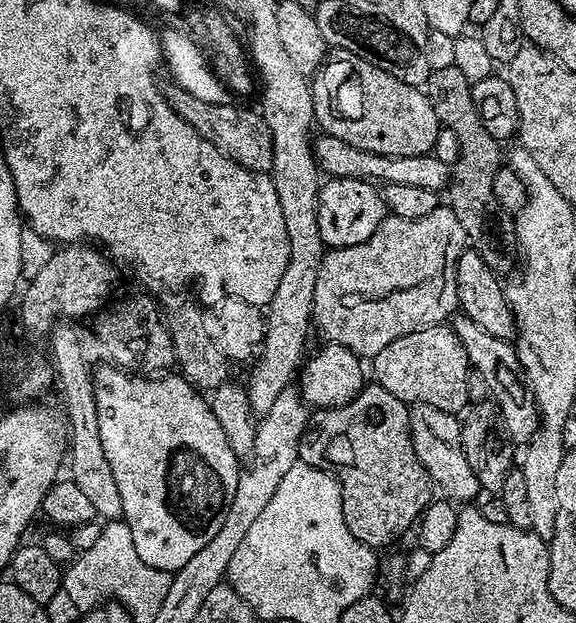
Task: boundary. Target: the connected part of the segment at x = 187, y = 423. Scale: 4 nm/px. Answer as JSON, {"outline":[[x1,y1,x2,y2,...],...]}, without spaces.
{"outline":[[112,365,96,368,93,379,93,397,97,406,97,417,99,419,99,433,101,434,101,444,103,453,107,453,107,462,111,464,111,473,115,473,115,481,119,484,119,497,123,497,123,518,125,524,131,529,131,541,135,541,135,553,147,565,166,573,178,571,215,533,219,533,219,528,227,518,227,509,231,509,231,501,235,497,235,485,239,481,241,472,239,470,239,456,227,445,227,433,223,433,223,425,215,421,215,413,212,406,203,400,202,392,196,387,192,387,179,373,165,373,160,377,146,377,140,373,130,374,122,371,121,368]]}

